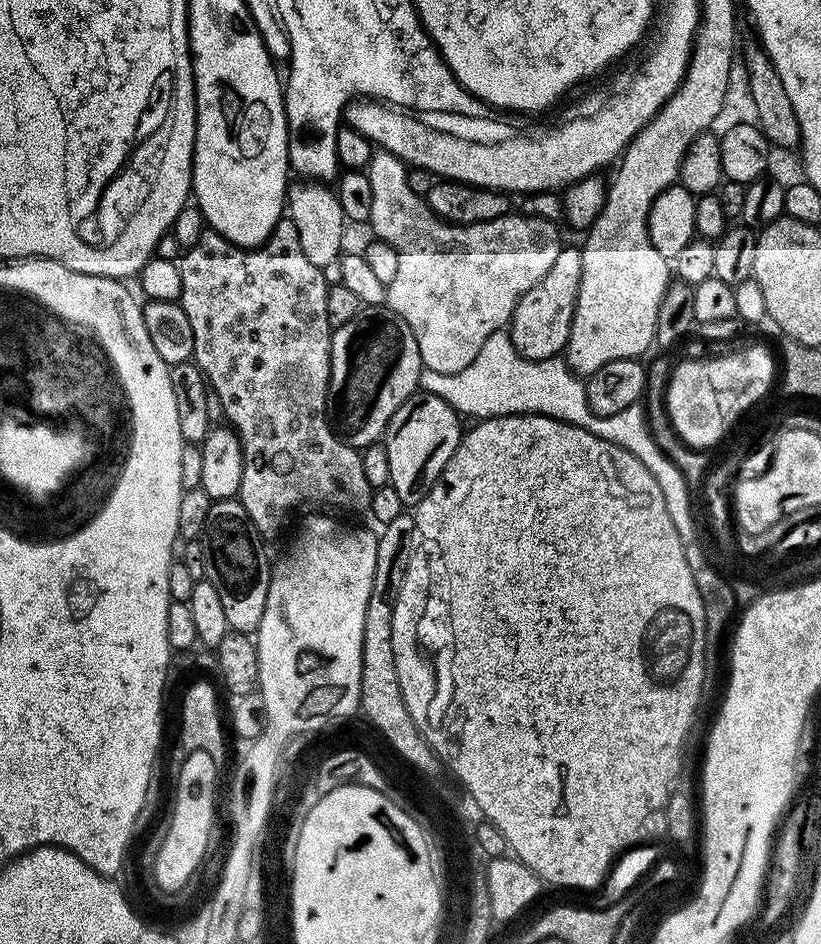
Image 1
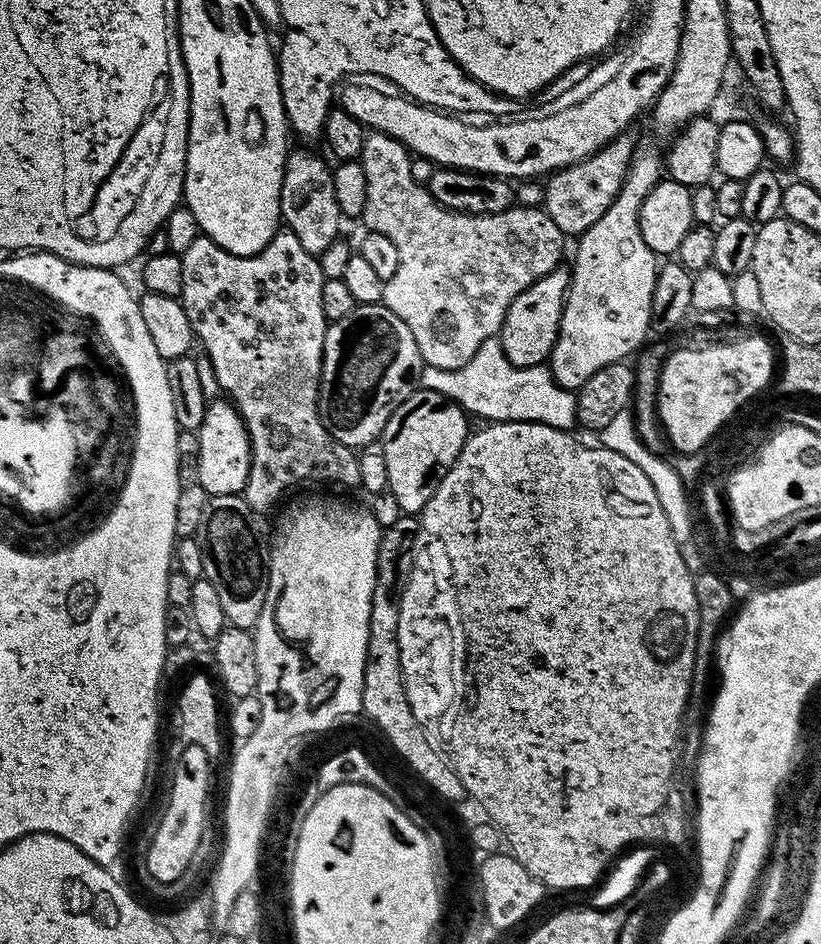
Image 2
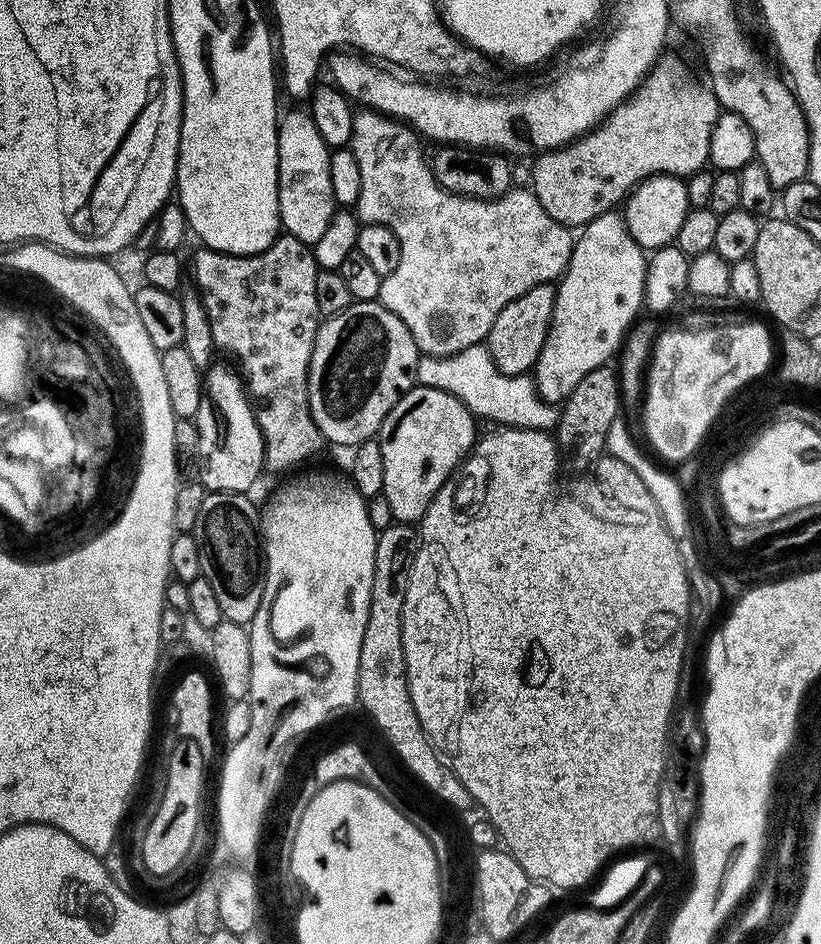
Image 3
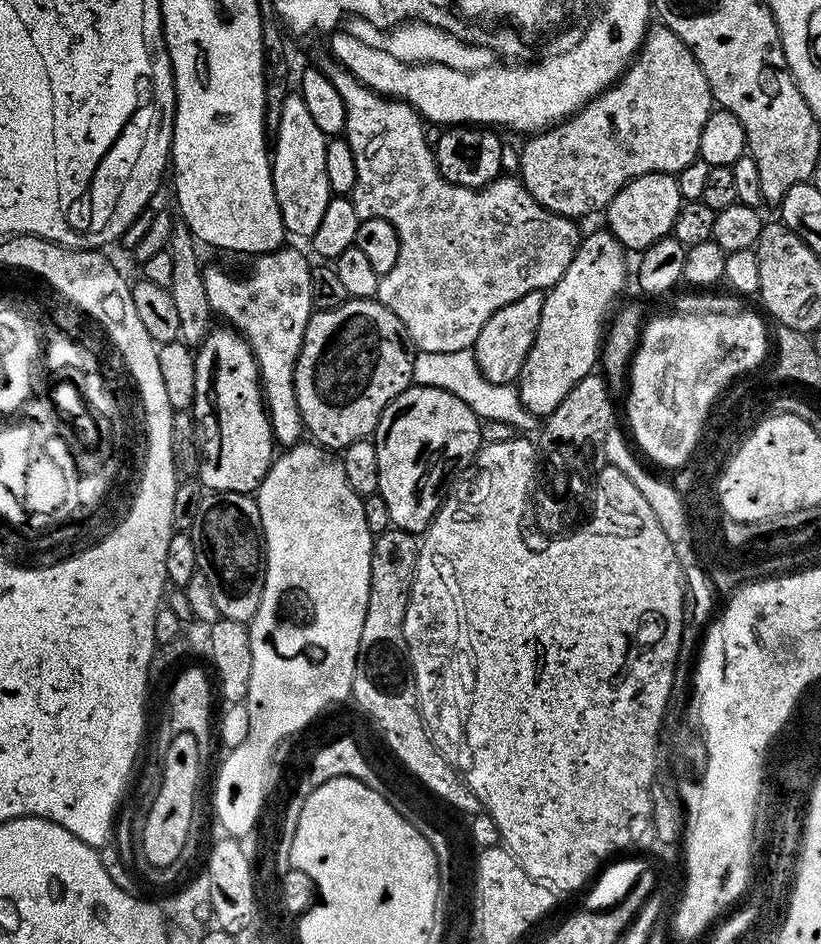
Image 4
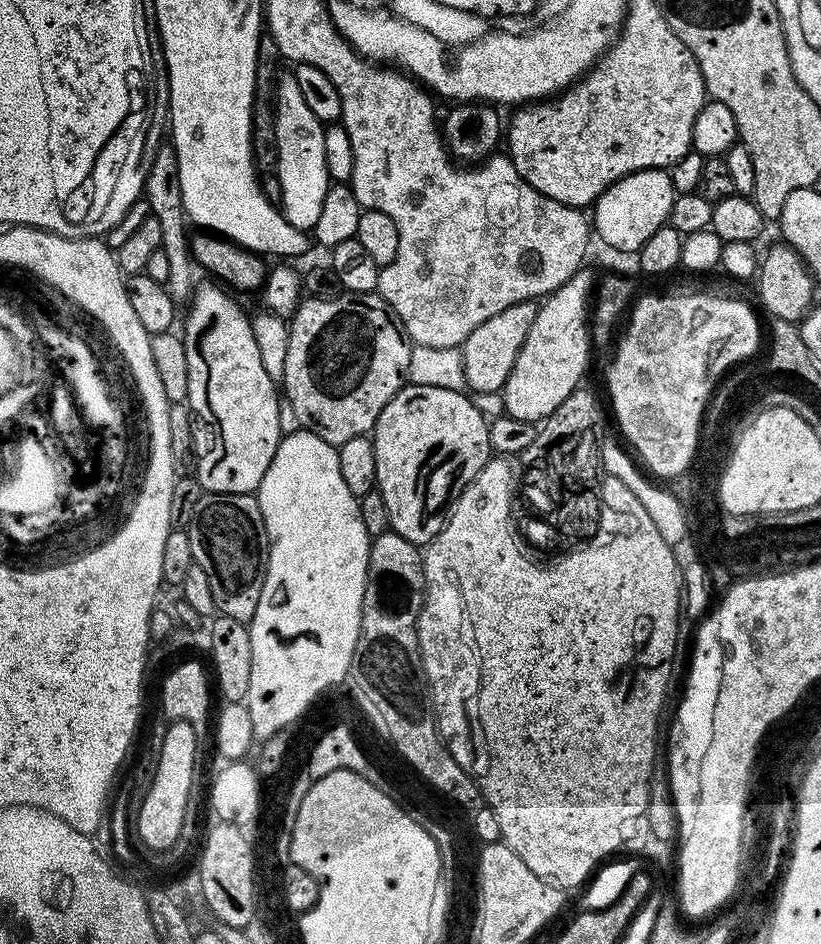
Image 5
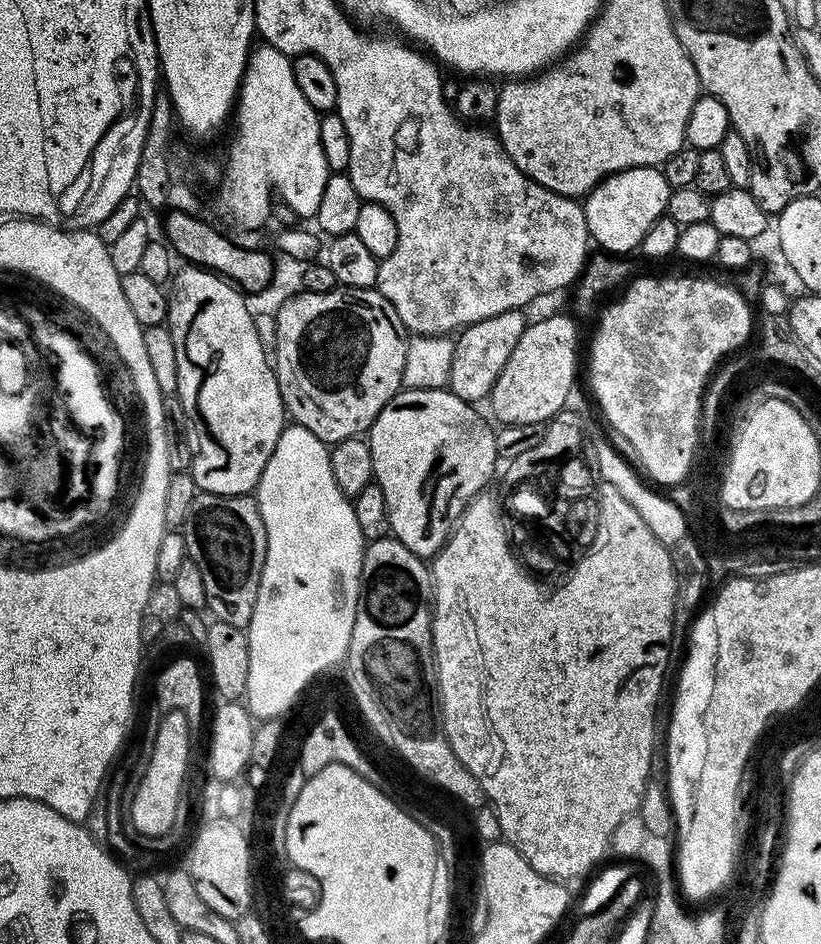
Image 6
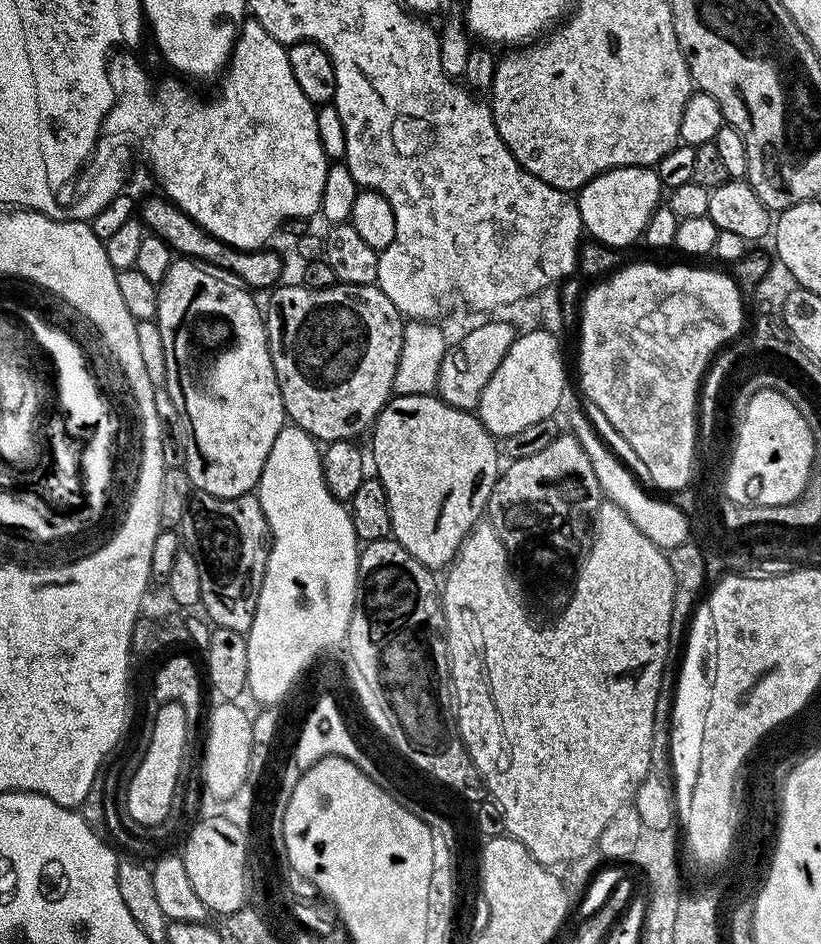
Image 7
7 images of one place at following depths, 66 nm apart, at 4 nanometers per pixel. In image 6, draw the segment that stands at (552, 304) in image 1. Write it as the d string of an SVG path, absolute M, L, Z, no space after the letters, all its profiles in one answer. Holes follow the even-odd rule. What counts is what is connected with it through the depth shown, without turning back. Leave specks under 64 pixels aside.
M520 310L494 314L494 318L469 324L455 337L447 382L447 387L455 396L469 402L487 401L491 397L498 374L502 374L506 362L510 362L510 354L514 354L514 346L518 346L518 338L522 338L526 327L524 315Z

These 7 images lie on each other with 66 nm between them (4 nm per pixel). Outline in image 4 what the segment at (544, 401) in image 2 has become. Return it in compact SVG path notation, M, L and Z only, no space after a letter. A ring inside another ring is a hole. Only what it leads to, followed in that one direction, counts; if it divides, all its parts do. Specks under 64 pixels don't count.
M471 348L450 350L446 354L417 351L412 357L412 379L416 384L446 390L462 398L462 402L466 402L466 406L470 406L481 421L493 419L512 424L516 430L522 429L526 413L519 391L512 384L495 384L487 380L482 370L478 370L478 362Z

